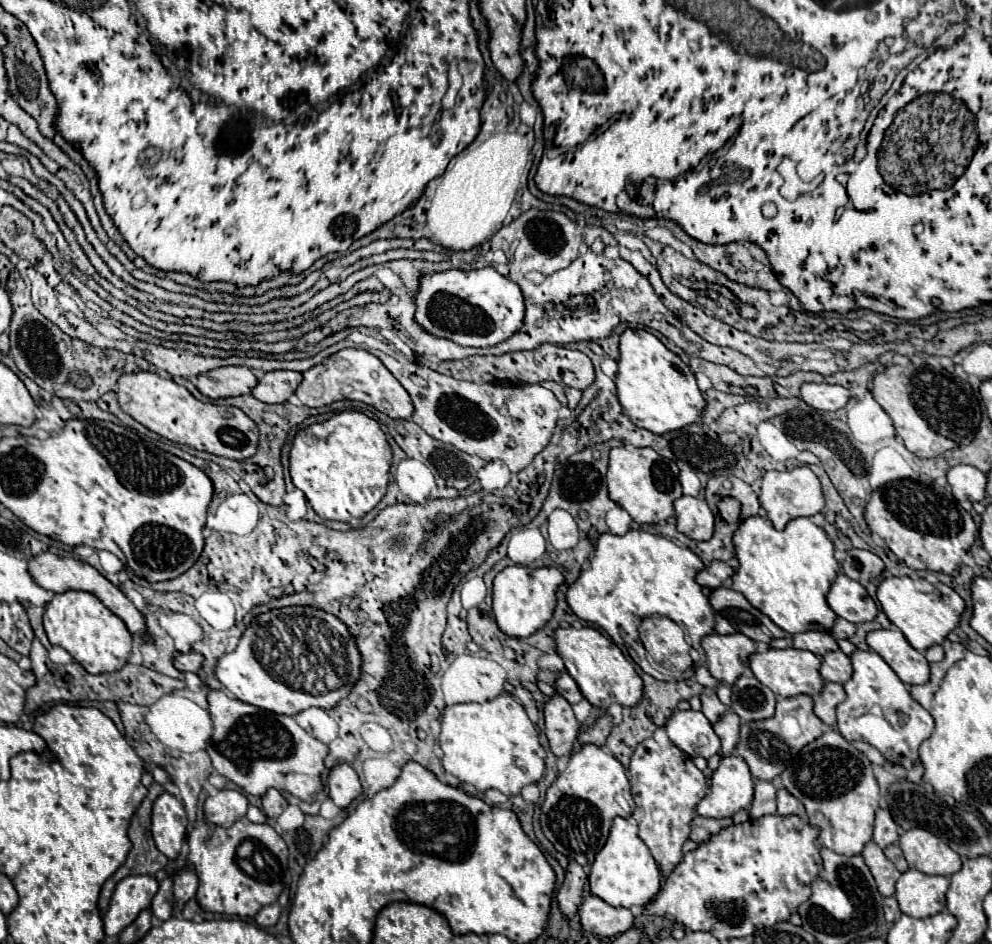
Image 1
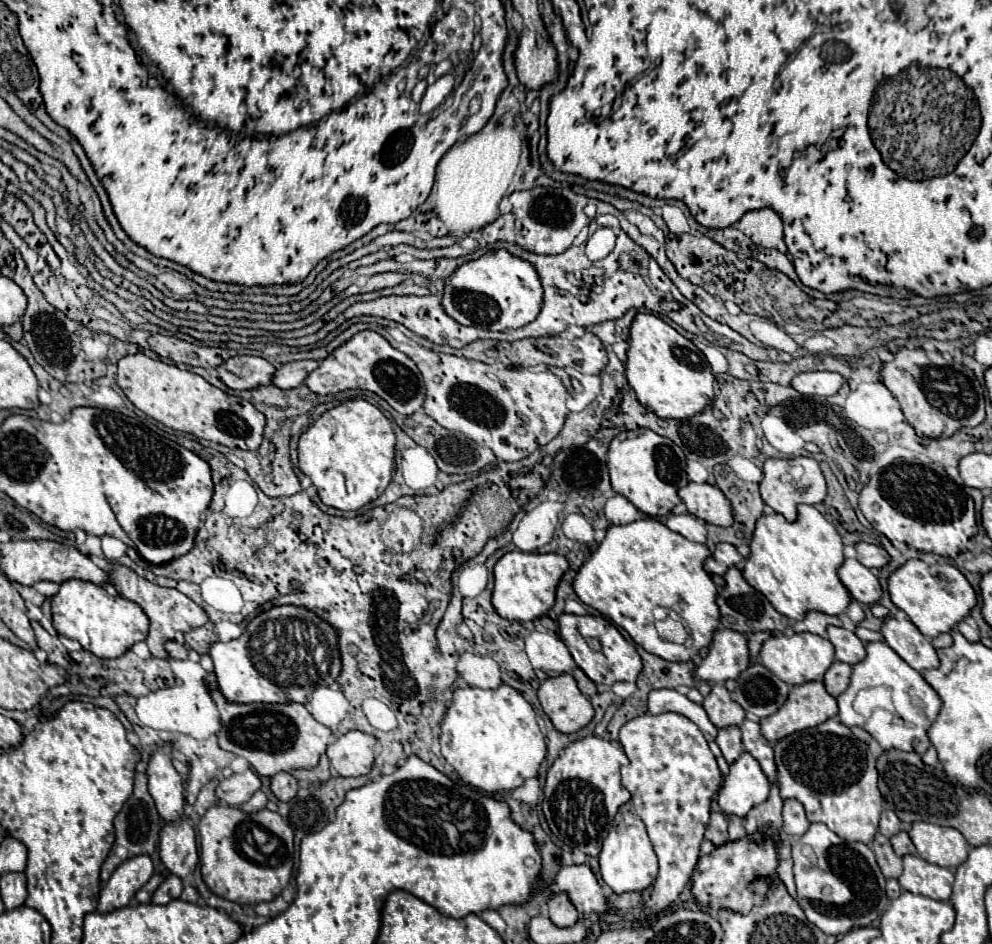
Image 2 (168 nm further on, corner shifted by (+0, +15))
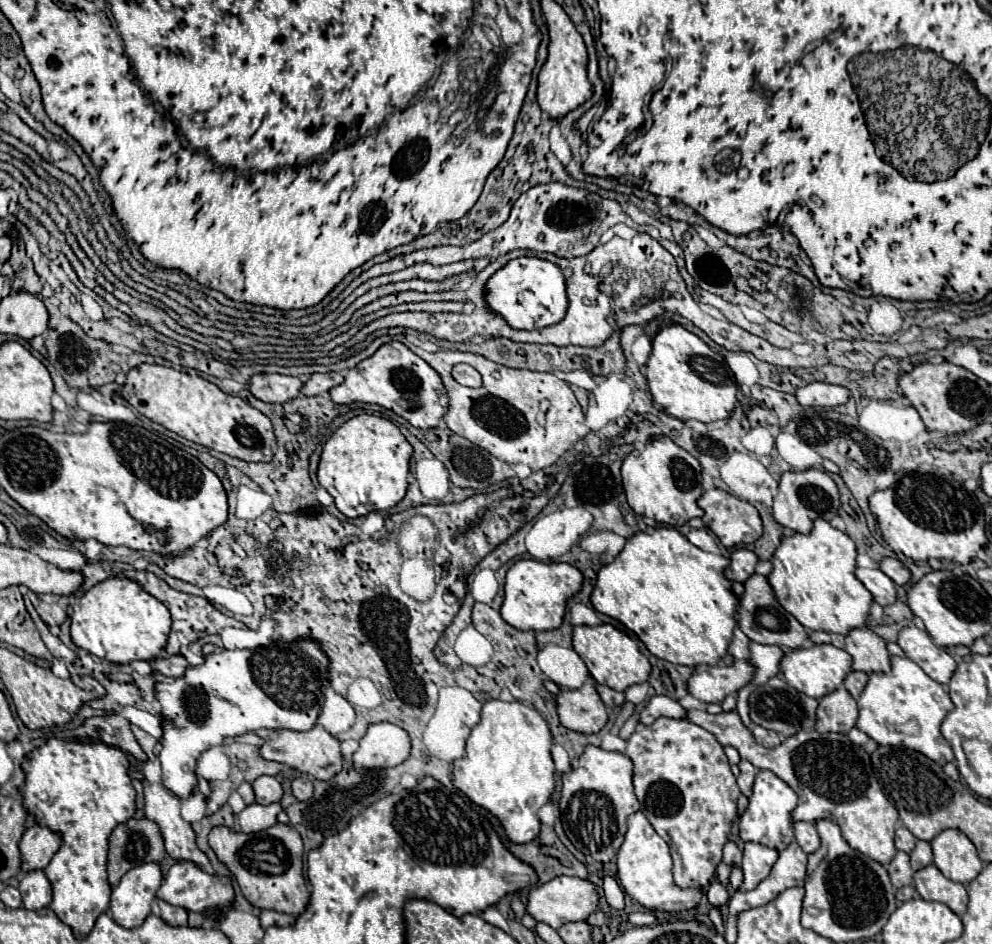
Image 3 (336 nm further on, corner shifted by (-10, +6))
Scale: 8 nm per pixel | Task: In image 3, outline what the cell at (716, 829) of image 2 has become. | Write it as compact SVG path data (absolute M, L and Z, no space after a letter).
M729 840L729 842L723 846L723 862L725 862L725 864L729 864L729 866L739 866L739 864L741 864L741 856L743 856L743 852L739 850L739 846L737 846L733 840Z

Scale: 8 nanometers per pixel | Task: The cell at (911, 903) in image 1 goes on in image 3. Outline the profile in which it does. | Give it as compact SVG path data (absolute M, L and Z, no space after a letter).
M935 864L915 872L915 888L923 900L935 900L947 904L957 916L967 908L967 890L963 884L945 878Z

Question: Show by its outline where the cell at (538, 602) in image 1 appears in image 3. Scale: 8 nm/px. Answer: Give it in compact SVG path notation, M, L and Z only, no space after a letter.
M519 560L507 570L505 578L505 600L501 606L501 616L507 624L517 630L553 630L563 622L567 600L579 592L583 584L581 572L565 562L539 562L539 560Z

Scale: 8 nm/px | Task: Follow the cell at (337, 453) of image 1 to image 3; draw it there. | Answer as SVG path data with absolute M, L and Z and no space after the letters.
M359 414L341 424L325 442L317 480L347 518L365 516L373 510L389 510L405 496L411 454L411 444L393 422L373 414Z

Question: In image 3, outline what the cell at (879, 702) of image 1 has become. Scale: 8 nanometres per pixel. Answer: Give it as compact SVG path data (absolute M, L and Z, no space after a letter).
M891 656L891 670L869 674L869 682L857 700L857 728L881 746L903 746L925 754L933 762L947 764L953 760L951 746L941 736L941 724L953 710L953 702L943 686L931 680L915 662Z

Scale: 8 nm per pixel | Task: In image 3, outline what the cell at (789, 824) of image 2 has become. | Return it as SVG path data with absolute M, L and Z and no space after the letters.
M795 822L795 840L803 848L805 854L811 854L819 848L819 834L815 824L811 822Z

